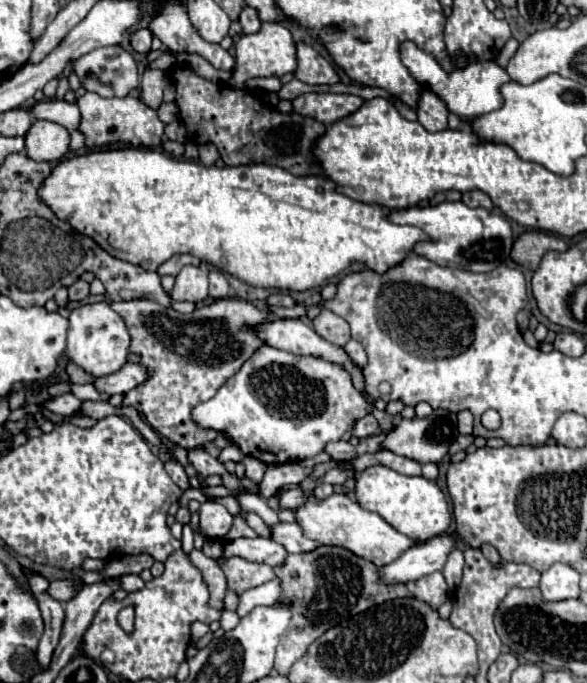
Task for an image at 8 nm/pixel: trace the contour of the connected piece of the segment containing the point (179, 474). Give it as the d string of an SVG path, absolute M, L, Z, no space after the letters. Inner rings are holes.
M167 461L167 463L165 463L165 469L167 469L169 477L175 481L175 485L183 487L183 491L189 489L189 477L187 477L183 465L179 465L177 461Z

